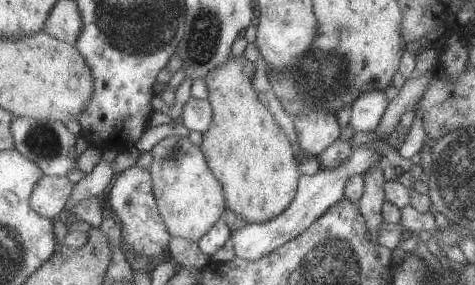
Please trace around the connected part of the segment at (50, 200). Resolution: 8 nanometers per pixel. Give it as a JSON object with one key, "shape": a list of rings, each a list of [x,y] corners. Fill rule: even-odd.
{"shape":[[[44,176],[31,198],[32,209],[42,217],[63,217],[68,199],[72,197],[72,181],[66,176]]]}

